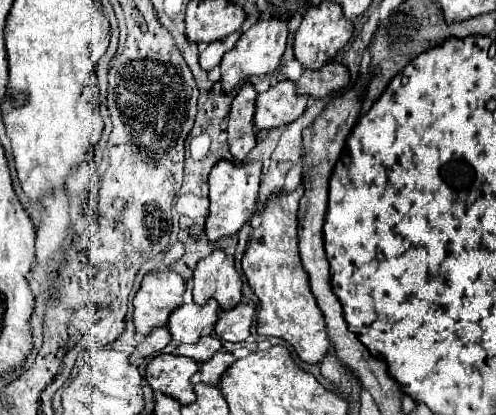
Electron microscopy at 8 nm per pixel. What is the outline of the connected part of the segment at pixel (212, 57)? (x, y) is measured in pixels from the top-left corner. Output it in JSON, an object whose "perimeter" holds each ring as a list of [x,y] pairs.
{"perimeter":[[[236,31],[236,33],[228,35],[228,37],[224,37],[224,39],[218,39],[216,43],[210,43],[208,49],[204,49],[204,51],[200,53],[200,67],[202,67],[204,71],[214,69],[214,67],[222,61],[224,53],[230,51],[230,49],[236,45],[238,37],[240,37],[240,33]]]}

